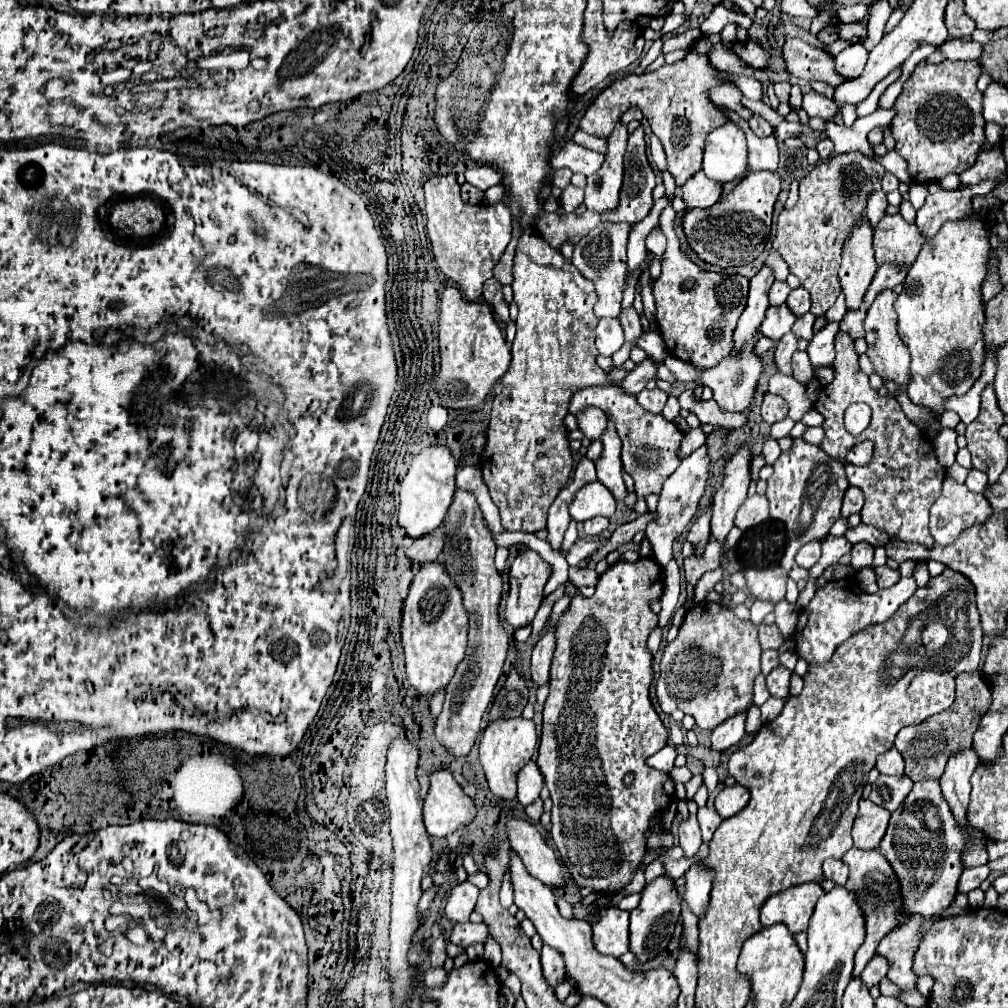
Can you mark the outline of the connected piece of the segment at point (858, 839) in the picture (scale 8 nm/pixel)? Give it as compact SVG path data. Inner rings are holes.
M860 800L860 810L852 828L854 846L860 850L878 848L880 840L884 838L888 820L890 820L890 812L886 808L880 808L870 800Z

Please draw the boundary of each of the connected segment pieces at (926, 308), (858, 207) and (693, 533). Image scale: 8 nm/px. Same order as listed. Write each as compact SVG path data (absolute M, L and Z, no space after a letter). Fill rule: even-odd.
M966 216L962 220L948 220L942 224L940 232L922 246L916 262L910 266L904 280L904 290L894 302L898 314L898 332L906 344L912 364L912 384L908 384L906 394L918 406L928 406L938 418L944 410L944 398L966 394L972 384L980 378L984 364L984 336L982 326L986 322L982 284L988 278L990 264L990 222L984 216Z
M862 152L832 156L828 162L814 166L800 180L798 204L792 210L782 210L778 216L772 246L782 254L790 272L798 276L802 286L810 292L810 312L814 316L822 316L840 294L838 270L842 262L842 246L864 218L868 196L882 188L884 174L886 170Z
M710 508L690 528L686 540L696 546L696 552L694 552L696 558L702 558L704 556L704 550L706 550L706 546L710 542Z

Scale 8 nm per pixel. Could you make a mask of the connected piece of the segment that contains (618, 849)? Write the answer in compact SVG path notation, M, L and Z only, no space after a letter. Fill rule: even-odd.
M640 558L638 562L632 562L632 564L630 562L616 562L600 576L598 584L596 584L596 594L592 598L586 598L582 594L574 596L570 606L564 610L564 614L556 622L556 650L554 650L554 658L552 658L552 666L550 666L550 684L548 684L550 694L544 704L544 728L542 728L540 748L538 748L538 766L544 774L546 786L550 790L550 798L554 802L552 830L550 830L554 846L558 848L562 862L568 868L574 882L578 886L590 886L592 892L600 894L600 898L594 902L596 910L592 914L592 922L598 920L608 910L610 902L630 884L634 874L640 870L642 860L646 856L646 830L650 830L650 820L656 818L658 814L662 814L670 806L674 792L676 792L670 774L654 770L646 764L646 760L652 754L656 754L660 748L664 748L668 744L668 730L664 728L664 724L662 724L662 720L650 700L650 684L654 680L654 670L652 670L652 654L646 648L646 640L648 640L650 632L658 626L658 616L652 612L650 604L652 604L652 600L660 600L662 592L664 592L664 570L654 558ZM626 772L634 772L634 782L628 788L622 784L622 778Z

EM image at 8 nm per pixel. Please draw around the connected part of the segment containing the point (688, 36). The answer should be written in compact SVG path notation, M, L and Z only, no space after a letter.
M698 28L690 29L682 34L665 40L662 47L662 53L667 54L678 49L688 49L701 37L702 33Z

